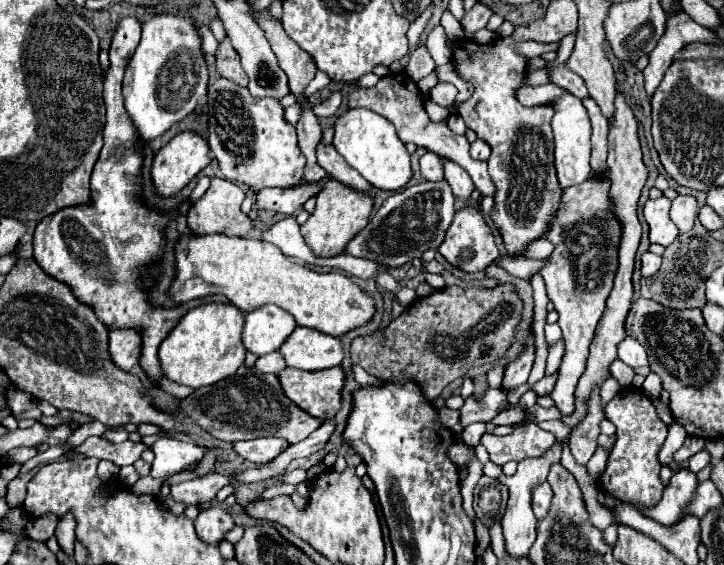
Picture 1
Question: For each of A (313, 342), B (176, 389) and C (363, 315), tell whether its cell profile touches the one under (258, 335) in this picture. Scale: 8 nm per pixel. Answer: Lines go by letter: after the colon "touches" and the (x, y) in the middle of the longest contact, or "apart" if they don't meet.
A: touches (287, 338)
B: apart
C: touches (277, 306)

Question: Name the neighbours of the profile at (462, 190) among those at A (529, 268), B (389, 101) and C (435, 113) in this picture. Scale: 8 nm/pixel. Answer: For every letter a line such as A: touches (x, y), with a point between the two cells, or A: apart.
A: apart
B: touches (463, 170)
C: apart

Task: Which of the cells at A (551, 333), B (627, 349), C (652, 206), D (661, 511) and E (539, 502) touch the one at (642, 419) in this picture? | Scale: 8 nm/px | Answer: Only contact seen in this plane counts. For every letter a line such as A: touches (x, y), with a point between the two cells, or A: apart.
A: apart
B: apart
C: apart
D: touches (650, 506)
E: apart

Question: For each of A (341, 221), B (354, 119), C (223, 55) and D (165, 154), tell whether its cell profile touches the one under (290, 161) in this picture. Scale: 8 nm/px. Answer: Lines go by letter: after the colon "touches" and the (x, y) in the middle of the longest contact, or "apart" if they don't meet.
A: apart
B: apart
C: touches (234, 82)
D: touches (209, 147)

